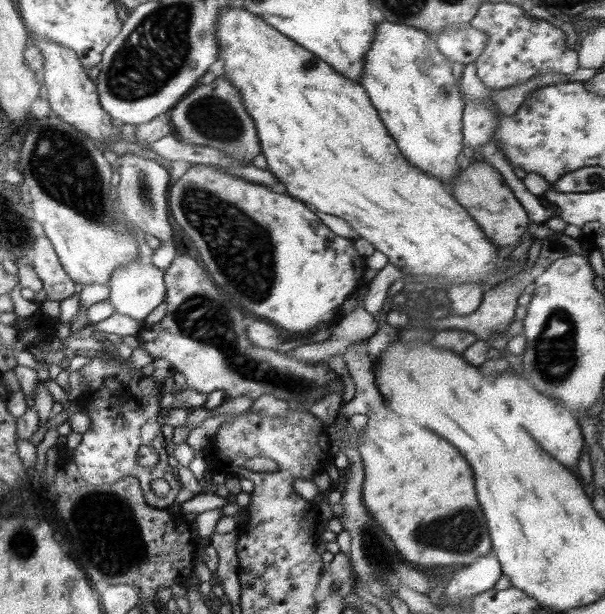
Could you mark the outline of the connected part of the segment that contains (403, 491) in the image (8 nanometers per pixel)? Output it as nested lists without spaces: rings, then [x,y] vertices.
[[[354,341],[346,348],[343,357],[347,359],[350,375],[355,383],[355,396],[348,403],[341,405],[344,417],[349,419],[355,414],[368,416],[368,424],[359,439],[359,449],[365,478],[362,486],[362,499],[376,523],[386,531],[394,542],[395,548],[408,564],[418,568],[434,565],[462,564],[468,566],[478,557],[492,553],[491,537],[483,509],[476,501],[475,481],[468,463],[460,457],[446,439],[436,433],[418,427],[412,419],[400,417],[392,411],[375,386],[373,362],[366,351],[363,341]]]

